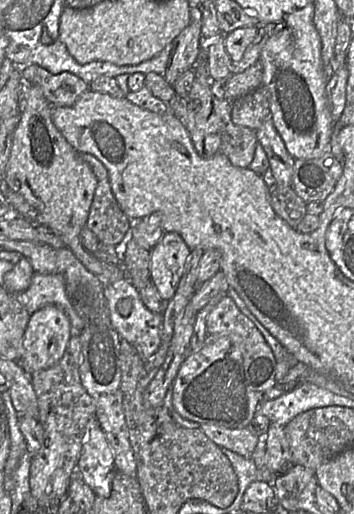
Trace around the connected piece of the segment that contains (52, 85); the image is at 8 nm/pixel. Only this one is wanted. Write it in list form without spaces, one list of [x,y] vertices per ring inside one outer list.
[[[37,64],[19,66],[24,67],[22,71],[23,80],[32,85],[38,85],[52,107],[70,107],[75,104],[83,93],[90,89],[90,84],[70,72],[55,75]]]

